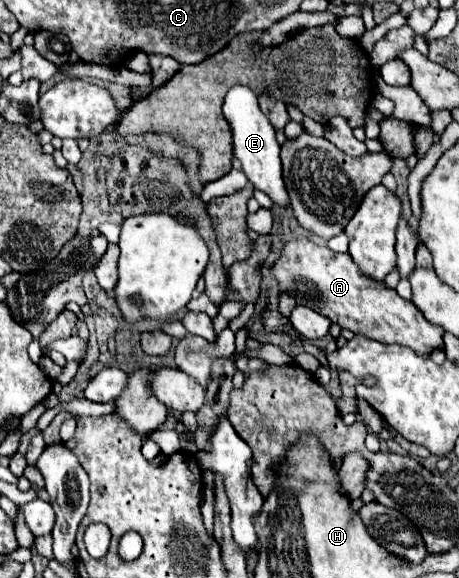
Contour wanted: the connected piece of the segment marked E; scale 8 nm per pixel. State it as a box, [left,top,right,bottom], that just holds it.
[224,85,290,207]

